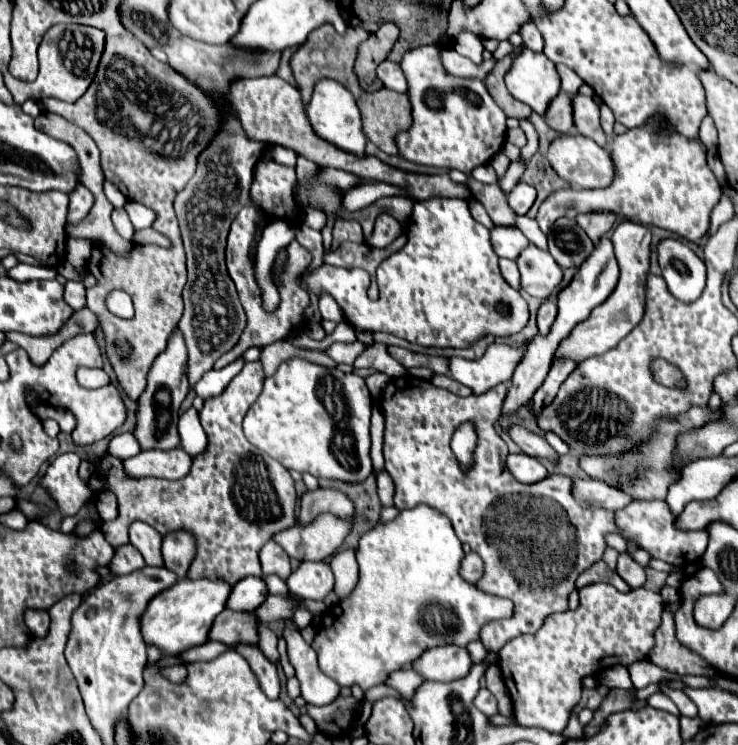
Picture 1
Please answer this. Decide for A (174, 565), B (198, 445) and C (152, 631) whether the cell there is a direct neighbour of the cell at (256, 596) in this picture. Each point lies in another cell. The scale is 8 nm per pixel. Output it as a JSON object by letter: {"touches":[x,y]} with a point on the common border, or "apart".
{"A":"apart","B":"apart","C":{"touches":[228,596]}}

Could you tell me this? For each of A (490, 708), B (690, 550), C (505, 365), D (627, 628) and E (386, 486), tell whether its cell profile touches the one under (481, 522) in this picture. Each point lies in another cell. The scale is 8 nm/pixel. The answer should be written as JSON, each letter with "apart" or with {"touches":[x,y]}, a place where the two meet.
{"A":"apart","B":{"touches":[615,523]},"C":{"touches":[489,389]},"D":{"touches":[533,633]},"E":{"touches":[393,484]}}

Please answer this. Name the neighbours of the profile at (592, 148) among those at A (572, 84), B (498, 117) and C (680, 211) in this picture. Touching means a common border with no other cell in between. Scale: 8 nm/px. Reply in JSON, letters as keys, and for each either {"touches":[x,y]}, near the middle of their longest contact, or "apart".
{"A":"apart","B":"apart","C":{"touches":[601,187]}}

